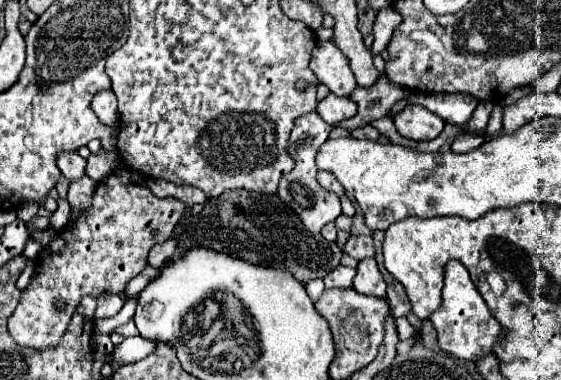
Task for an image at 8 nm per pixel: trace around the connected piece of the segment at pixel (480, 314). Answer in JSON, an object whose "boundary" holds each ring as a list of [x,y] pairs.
{"boundary":[[[450,260],[446,266],[446,280],[442,290],[442,306],[436,310],[430,320],[434,328],[438,330],[438,344],[444,352],[456,354],[456,358],[462,360],[478,360],[484,354],[490,354],[494,348],[494,342],[502,336],[502,328],[498,326],[498,320],[490,314],[488,306],[482,302],[482,296],[478,294],[474,282],[468,276],[468,270],[458,262]]]}

